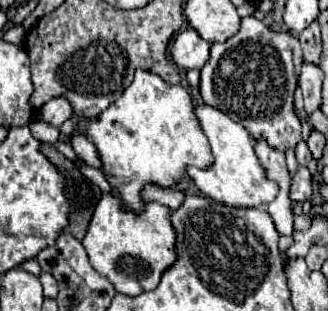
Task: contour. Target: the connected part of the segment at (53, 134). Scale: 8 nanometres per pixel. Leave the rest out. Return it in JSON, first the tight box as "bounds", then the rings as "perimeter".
{"bounds":[29,121,59,144],"perimeter":[[[32,121],[29,128],[34,138],[39,141],[54,144],[59,139],[59,129],[50,126],[48,123]]]}

